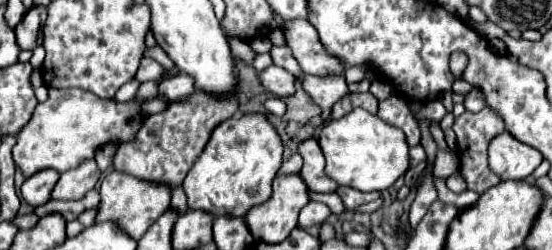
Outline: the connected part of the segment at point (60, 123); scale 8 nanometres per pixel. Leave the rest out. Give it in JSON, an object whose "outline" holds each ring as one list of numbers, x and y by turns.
{"outline":[[48,90,48,100,36,106,32,118,16,136,16,168,20,168,26,178,46,168,58,172,70,170,72,166,76,166,76,162,82,162,84,158,94,158,96,150,110,140,128,142,128,138,134,138,142,120,144,118,140,116,138,102,96,98,86,90]]}

